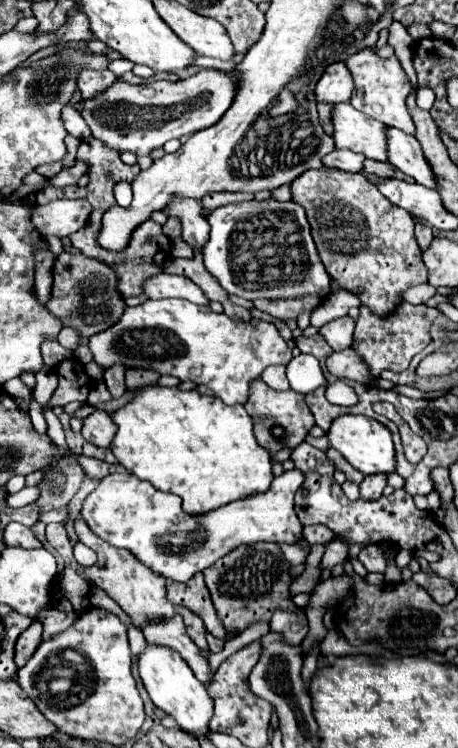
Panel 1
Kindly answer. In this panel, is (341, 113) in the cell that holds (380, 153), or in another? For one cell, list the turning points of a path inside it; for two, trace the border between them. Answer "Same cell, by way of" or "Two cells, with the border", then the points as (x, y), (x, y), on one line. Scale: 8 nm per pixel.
Same cell, by way of (360, 132)

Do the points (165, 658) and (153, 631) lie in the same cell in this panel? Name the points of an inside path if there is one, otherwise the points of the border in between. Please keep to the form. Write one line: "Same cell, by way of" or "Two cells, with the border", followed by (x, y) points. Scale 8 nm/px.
Two cells, with the border (145, 641), (153, 642), (154, 644), (159, 644), (179, 652), (185, 663), (188, 663), (188, 666), (192, 669), (194, 676), (206, 685)

